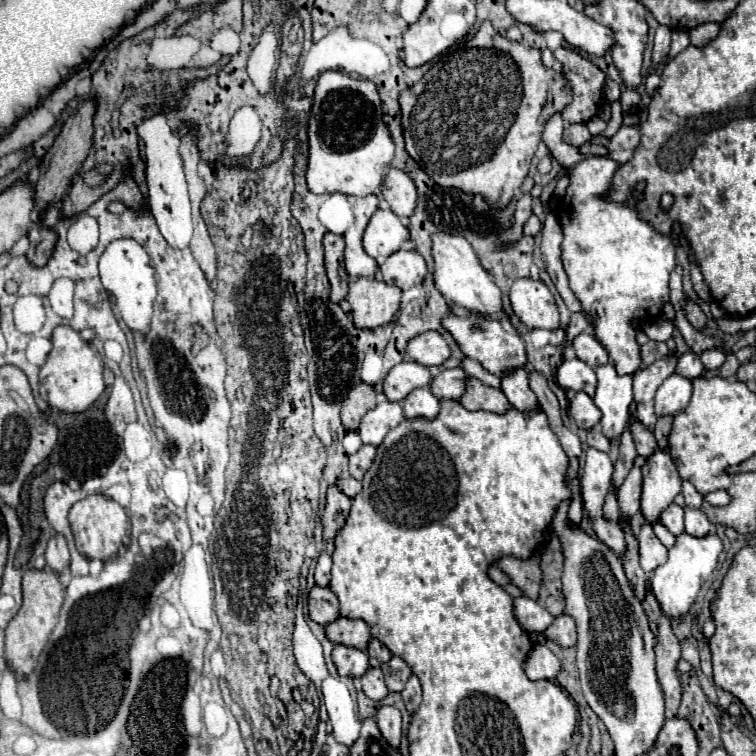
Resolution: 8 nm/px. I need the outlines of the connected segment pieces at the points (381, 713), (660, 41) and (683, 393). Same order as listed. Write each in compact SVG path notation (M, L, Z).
M382 706L376 714L376 724L382 732L382 736L386 738L386 742L392 748L400 746L400 736L402 736L402 718L400 718L400 710L394 706Z
M660 26L654 36L652 49L654 64L662 64L668 58L668 50L670 50L670 28L668 26Z
M678 374L668 376L656 392L656 402L654 402L656 416L680 414L688 406L690 396L692 396L692 382L688 378L682 378Z

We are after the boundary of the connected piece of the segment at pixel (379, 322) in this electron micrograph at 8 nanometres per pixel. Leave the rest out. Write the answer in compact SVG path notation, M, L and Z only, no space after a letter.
M360 278L350 282L346 300L352 304L352 320L356 328L378 328L396 316L402 290L378 278Z

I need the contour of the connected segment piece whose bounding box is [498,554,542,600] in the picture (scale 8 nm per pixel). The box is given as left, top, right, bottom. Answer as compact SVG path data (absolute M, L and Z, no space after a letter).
M534 554L528 560L516 560L512 556L506 556L506 558L498 560L498 566L512 578L512 582L524 592L524 596L528 596L532 600L538 598L540 580L542 580L538 554Z

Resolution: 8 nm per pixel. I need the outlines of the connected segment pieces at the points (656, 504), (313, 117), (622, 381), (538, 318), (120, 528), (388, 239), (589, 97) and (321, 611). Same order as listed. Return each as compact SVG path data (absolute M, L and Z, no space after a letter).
M660 448L642 466L642 502L640 512L648 524L656 522L662 510L672 504L674 496L680 492L682 480L676 472L670 454Z
M328 70L320 74L308 122L310 160L306 182L314 194L342 192L352 196L380 194L394 158L394 142L382 120L380 94L374 82Z
M612 362L596 366L598 388L594 394L594 404L602 412L602 432L604 436L618 438L628 422L628 406L632 402L632 374L620 376Z
M518 278L510 288L510 302L514 314L530 328L556 330L560 326L558 308L552 292L542 280Z
M94 494L94 496L88 496L72 506L70 526L72 526L72 534L74 534L76 548L80 554L84 554L90 560L92 558L108 560L108 558L116 556L118 548L124 544L124 536L128 532L128 514L114 500L110 500L102 494Z
M386 208L376 210L364 232L362 244L368 256L380 260L398 252L408 238L410 238L408 226L390 208Z
M560 46L554 52L554 58L562 66L566 86L572 90L572 102L562 110L564 122L588 122L592 116L596 116L604 100L602 88L606 82L606 74L572 48Z
M314 586L308 594L308 610L310 618L322 626L340 618L340 602L330 588Z

